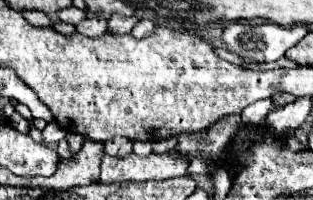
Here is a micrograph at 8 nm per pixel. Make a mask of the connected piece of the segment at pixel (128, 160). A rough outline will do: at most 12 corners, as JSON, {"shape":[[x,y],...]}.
{"shape":[[184,154],[102,158],[100,182],[146,182],[188,174]]}

